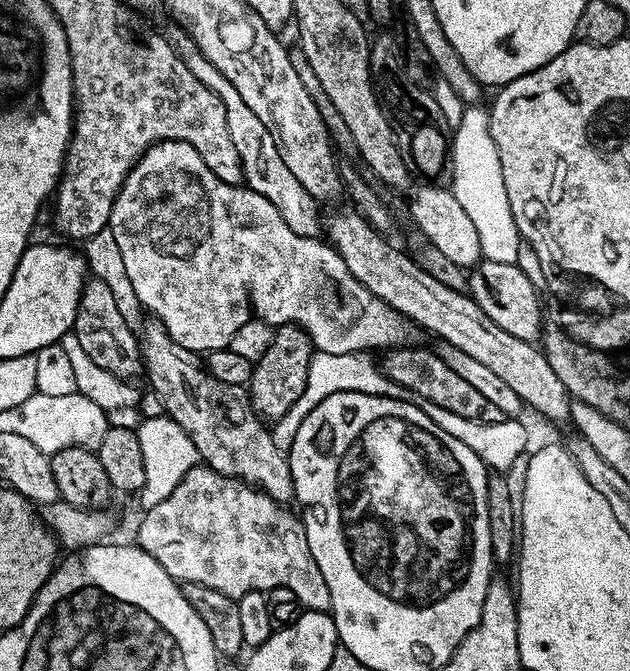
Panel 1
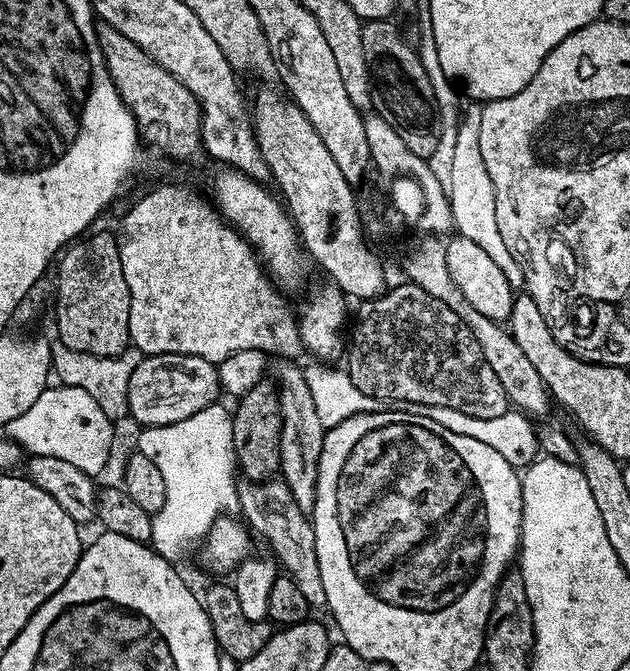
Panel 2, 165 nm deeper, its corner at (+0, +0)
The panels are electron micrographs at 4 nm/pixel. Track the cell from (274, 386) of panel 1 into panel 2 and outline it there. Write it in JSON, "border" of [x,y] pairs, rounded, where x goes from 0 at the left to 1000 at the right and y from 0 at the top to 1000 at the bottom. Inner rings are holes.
{"border":[[[413,568],[403,580],[379,592],[373,602],[376,605],[368,614],[370,668],[379,702],[386,702],[400,718],[430,714],[443,702],[444,693],[446,614],[441,580],[433,568]]]}

